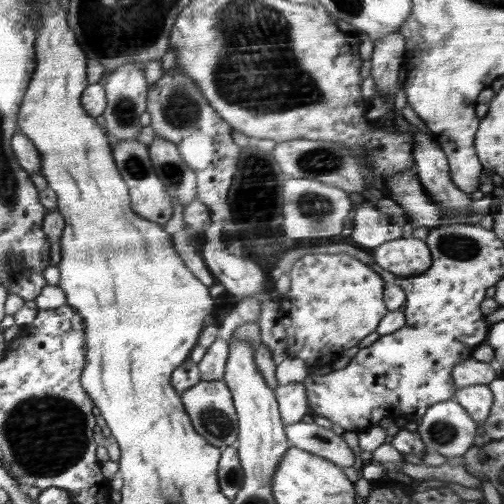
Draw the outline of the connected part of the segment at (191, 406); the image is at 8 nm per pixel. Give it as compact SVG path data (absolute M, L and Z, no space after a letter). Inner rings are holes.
M201 379L198 384L185 390L181 398L186 398L185 410L190 410L189 418L194 418L194 426L198 426L198 434L206 434L210 442L222 452L238 438L238 419L233 403L233 396L224 380L210 382Z

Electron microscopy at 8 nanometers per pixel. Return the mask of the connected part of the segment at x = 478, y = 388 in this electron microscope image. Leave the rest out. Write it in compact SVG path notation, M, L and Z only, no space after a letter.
M472 384L457 389L455 399L473 415L476 422L485 424L493 405L493 392L487 384Z

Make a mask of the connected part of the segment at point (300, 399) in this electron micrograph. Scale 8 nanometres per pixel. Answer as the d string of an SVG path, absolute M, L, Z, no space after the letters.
M304 383L278 385L275 388L277 401L280 403L281 418L285 426L302 421L310 412Z

